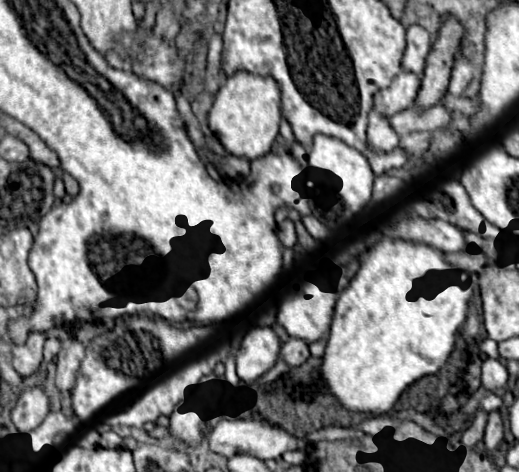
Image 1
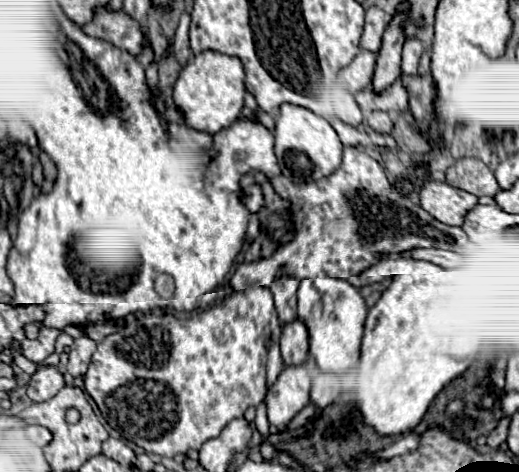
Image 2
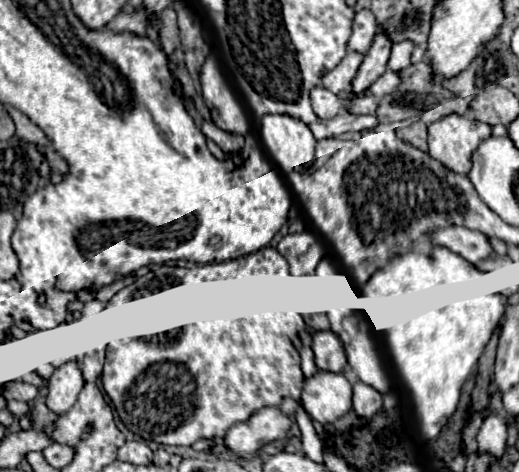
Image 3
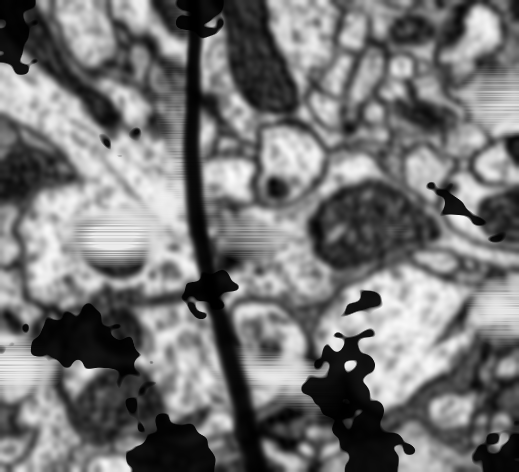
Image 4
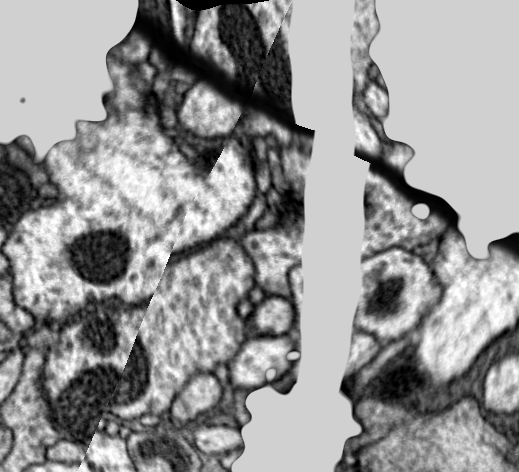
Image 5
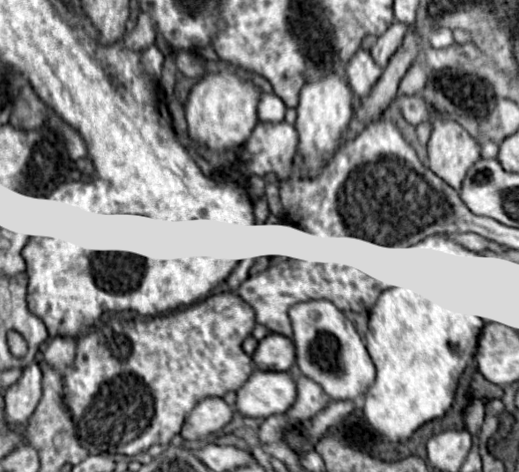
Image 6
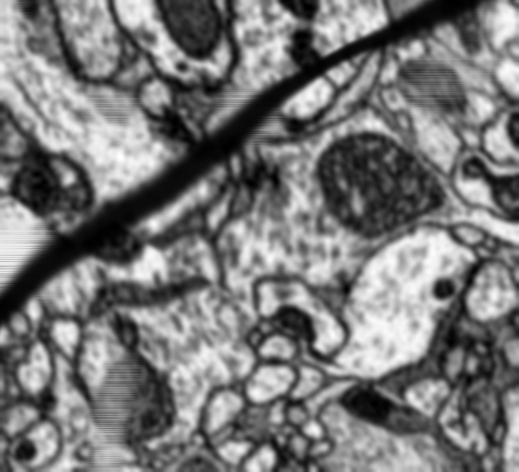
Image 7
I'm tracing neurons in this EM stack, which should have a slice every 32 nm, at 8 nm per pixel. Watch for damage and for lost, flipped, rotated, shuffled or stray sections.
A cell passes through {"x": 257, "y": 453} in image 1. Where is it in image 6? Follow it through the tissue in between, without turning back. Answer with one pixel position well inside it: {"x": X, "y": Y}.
{"x": 224, "y": 460}

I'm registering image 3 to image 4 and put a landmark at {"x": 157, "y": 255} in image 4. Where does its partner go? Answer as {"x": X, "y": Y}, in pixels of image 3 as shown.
{"x": 212, "y": 228}

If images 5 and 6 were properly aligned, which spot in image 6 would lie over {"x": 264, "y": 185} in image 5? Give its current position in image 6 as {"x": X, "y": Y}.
{"x": 263, "y": 213}

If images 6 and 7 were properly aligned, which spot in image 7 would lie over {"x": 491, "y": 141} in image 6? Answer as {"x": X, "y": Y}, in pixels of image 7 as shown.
{"x": 472, "y": 131}

